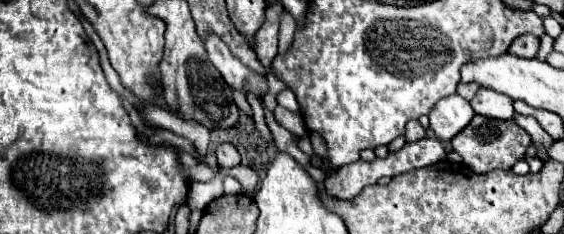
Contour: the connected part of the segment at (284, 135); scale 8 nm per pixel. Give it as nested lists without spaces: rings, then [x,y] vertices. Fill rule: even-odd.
[[[258,98],[262,104],[266,123],[271,130],[275,145],[279,151],[289,153],[301,165],[310,164],[310,156],[302,152],[295,143],[295,137],[285,128],[280,126],[274,118],[273,112],[263,105],[262,98]]]

